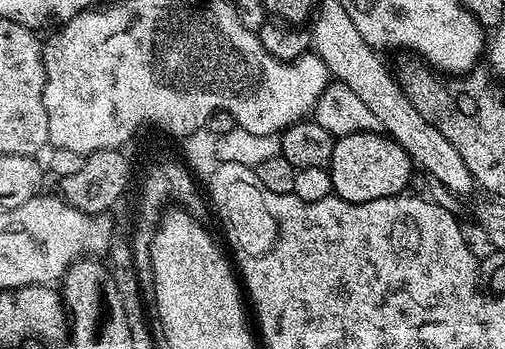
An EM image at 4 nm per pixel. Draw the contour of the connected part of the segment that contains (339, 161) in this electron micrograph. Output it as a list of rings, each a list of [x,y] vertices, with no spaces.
[[[360,132],[338,136],[333,141],[329,163],[333,191],[340,200],[352,204],[371,202],[388,196],[400,196],[409,184],[415,165],[394,140],[381,132]]]

